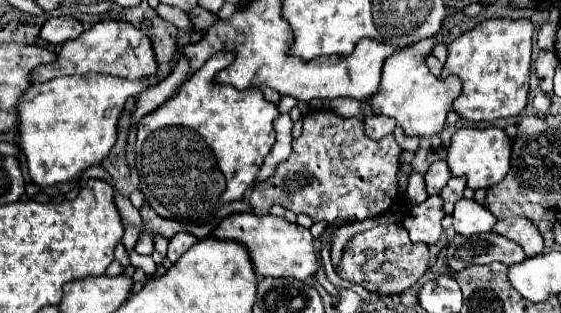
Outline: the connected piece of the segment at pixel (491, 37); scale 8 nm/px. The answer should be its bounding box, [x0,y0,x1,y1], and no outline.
[441,19,533,121]

